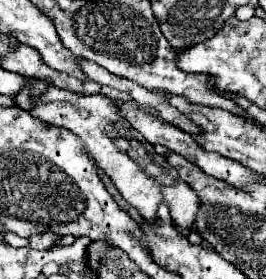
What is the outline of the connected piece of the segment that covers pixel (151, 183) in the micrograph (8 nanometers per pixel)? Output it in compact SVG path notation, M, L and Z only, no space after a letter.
M49 86L37 100L31 114L39 120L45 120L47 124L67 128L75 136L79 136L85 142L87 152L115 182L121 196L133 208L137 208L137 212L145 220L149 220L149 224L157 222L157 208L161 204L167 204L171 210L171 220L177 228L195 230L195 218L201 208L199 196L185 180L181 180L177 168L173 168L161 154L157 154L155 148L125 118L119 116L119 108L111 98L101 94L83 96L61 90L57 86Z

